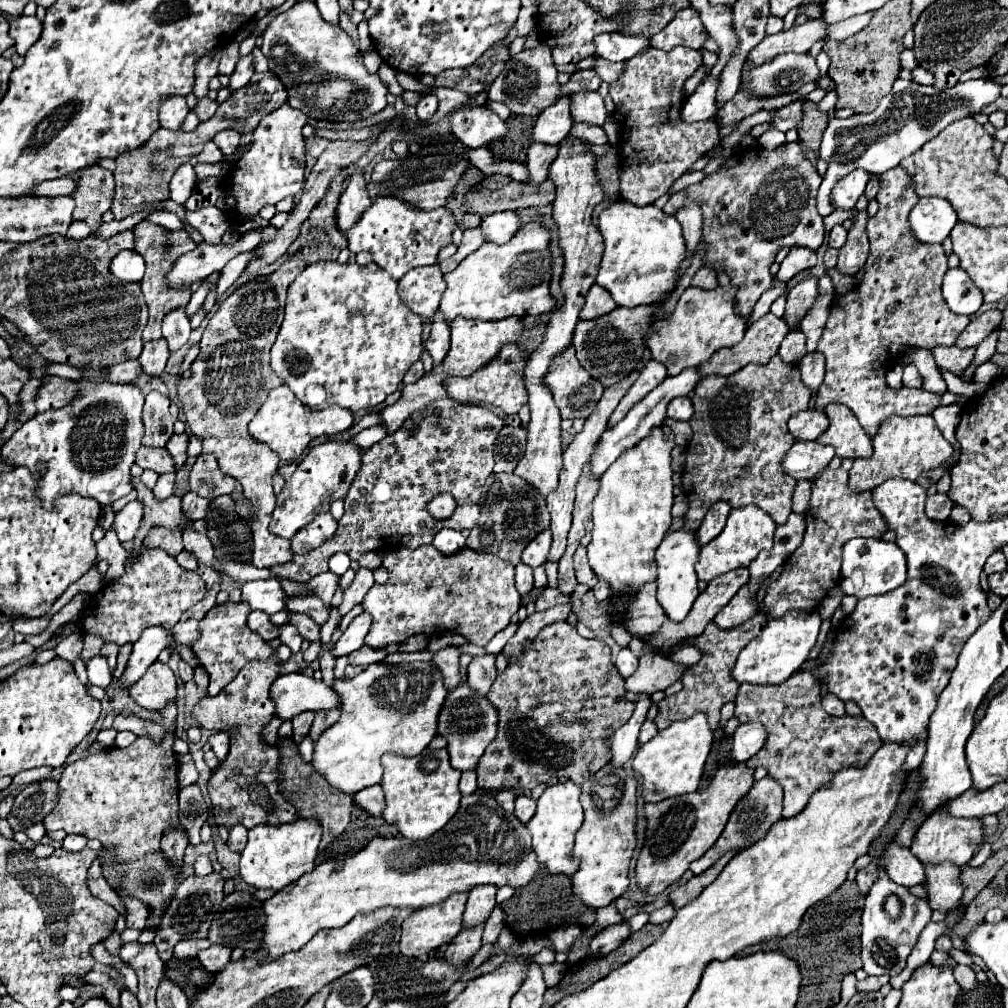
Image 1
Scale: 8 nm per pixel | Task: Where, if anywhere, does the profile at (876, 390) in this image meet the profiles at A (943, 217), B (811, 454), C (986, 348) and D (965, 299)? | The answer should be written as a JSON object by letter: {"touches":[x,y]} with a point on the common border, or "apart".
{"A":{"touches":[910,232]},"B":"apart","C":"apart","D":{"touches":[946,302]}}

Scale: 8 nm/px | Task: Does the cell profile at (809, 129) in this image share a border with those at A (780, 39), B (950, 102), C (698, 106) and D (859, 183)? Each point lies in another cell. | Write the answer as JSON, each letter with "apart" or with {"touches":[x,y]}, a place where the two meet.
{"A":"apart","B":{"touches":[822,134]},"C":"apart","D":"apart"}

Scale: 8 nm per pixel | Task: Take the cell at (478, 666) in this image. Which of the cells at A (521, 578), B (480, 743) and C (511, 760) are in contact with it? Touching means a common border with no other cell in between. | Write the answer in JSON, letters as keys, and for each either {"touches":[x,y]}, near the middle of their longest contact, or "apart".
{"A":"apart","B":{"touches":[474,690]},"C":{"touches":[492,684]}}

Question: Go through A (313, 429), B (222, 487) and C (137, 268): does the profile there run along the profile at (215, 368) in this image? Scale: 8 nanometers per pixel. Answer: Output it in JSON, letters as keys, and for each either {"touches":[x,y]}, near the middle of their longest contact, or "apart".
{"A":{"touches":[253,417]},"B":{"touches":[219,469]},"C":"apart"}

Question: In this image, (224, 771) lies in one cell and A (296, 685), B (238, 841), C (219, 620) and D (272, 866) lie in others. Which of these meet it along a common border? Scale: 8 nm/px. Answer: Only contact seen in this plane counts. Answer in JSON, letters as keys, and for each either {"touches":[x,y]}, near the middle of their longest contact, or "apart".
{"A":{"touches":[270,698]},"B":{"touches":[238,823]},"C":{"touches":[236,675]},"D":{"touches":[275,825]}}

